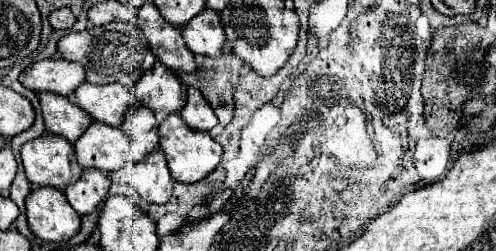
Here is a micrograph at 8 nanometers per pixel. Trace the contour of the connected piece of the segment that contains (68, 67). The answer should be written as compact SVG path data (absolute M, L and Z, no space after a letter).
M53 56L47 60L33 62L21 74L21 84L33 92L55 92L61 96L71 96L79 84L85 82L83 66L77 62L67 62L65 58Z

